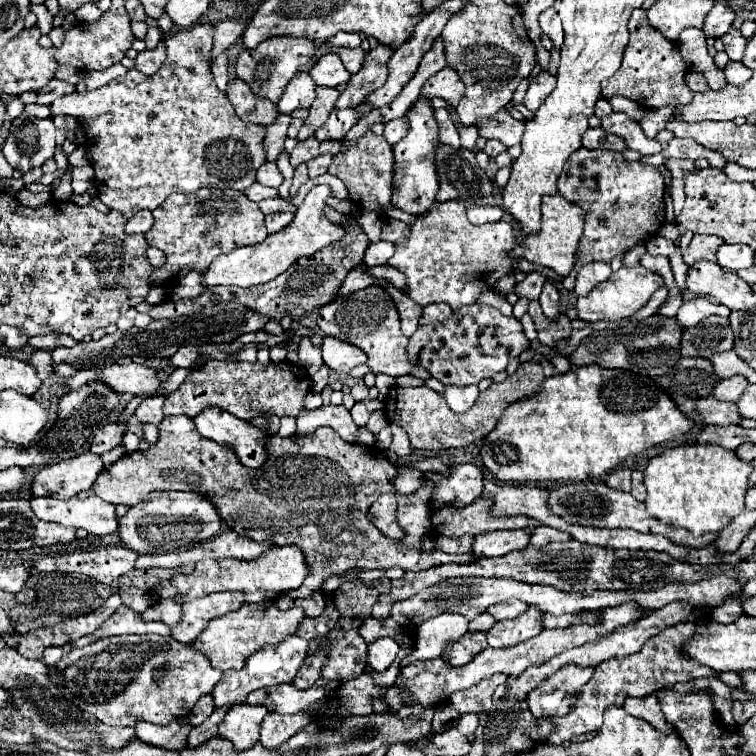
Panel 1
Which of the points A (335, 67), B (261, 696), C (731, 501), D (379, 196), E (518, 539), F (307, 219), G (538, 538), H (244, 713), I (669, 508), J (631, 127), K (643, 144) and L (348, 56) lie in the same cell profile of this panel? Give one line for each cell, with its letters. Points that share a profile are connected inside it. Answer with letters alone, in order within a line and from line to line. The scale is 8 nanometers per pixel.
A
B
C I
D
E
F
G
H
J K
L

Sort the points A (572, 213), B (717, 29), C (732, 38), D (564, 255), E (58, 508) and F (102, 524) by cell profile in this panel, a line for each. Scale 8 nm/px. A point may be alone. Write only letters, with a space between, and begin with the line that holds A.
A D
B
C
E F

